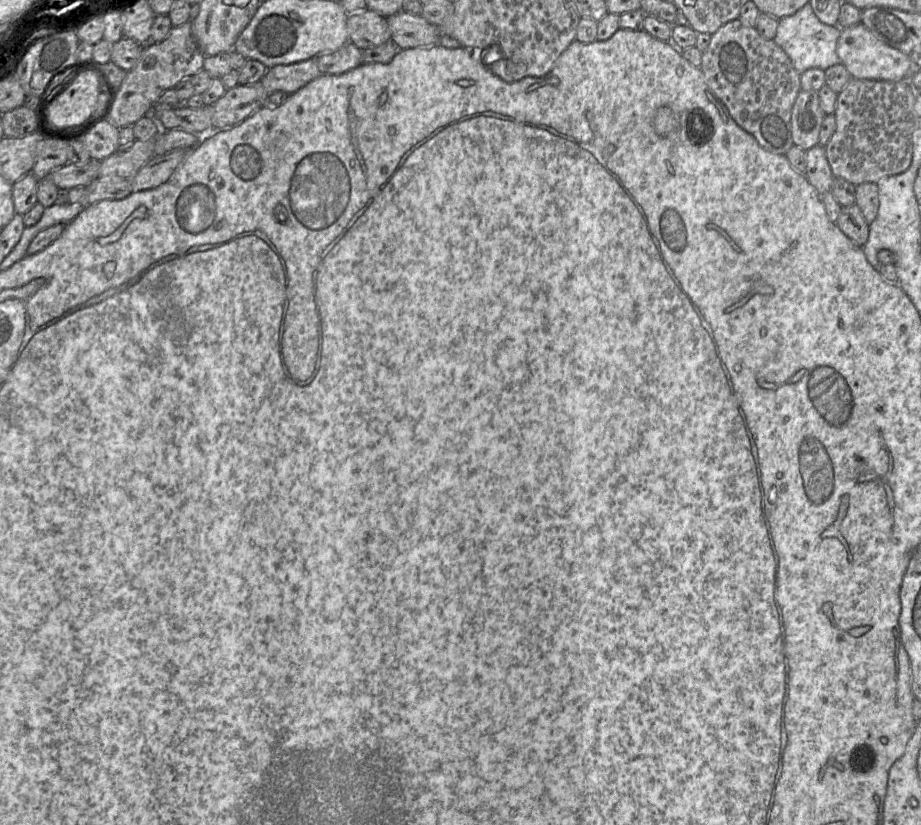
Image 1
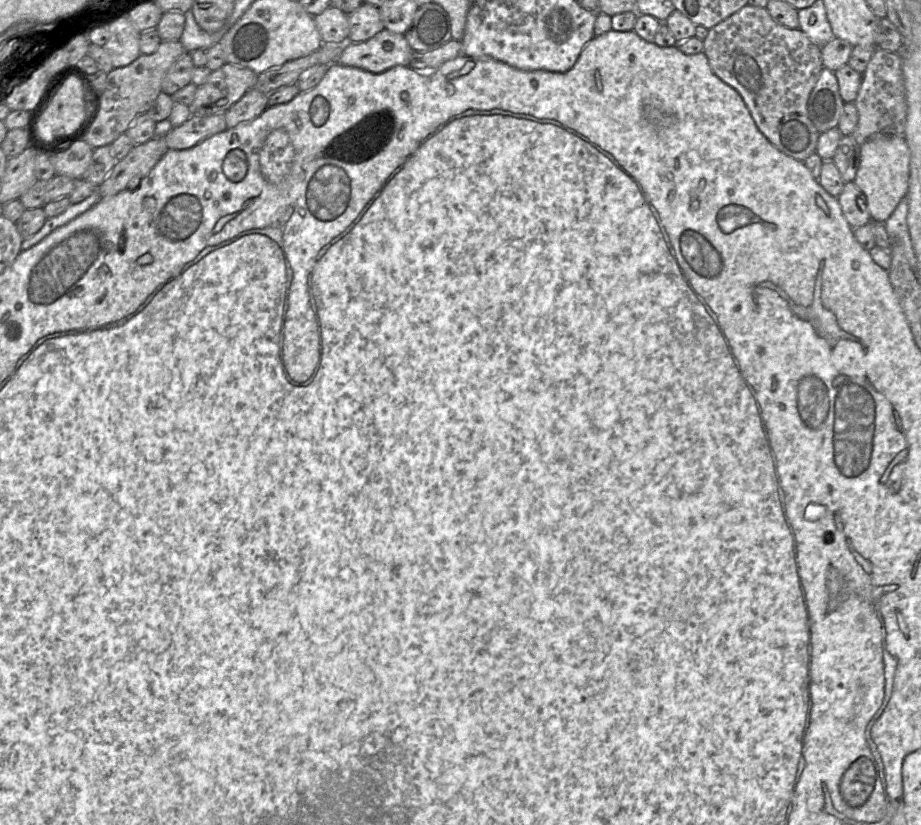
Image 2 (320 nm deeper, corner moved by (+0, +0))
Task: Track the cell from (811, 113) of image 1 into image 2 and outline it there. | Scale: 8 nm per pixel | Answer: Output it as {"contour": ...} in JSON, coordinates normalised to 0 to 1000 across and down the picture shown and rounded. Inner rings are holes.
{"contour":[[[894,82],[877,120],[878,142],[890,162],[910,153],[916,127],[907,87]]]}

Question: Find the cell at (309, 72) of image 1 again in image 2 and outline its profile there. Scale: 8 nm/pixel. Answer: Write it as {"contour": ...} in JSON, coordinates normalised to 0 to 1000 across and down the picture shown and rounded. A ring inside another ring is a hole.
{"contour":[[[417,34],[396,50],[378,53],[364,76],[412,88],[428,80],[444,80],[448,65],[438,41]]]}

